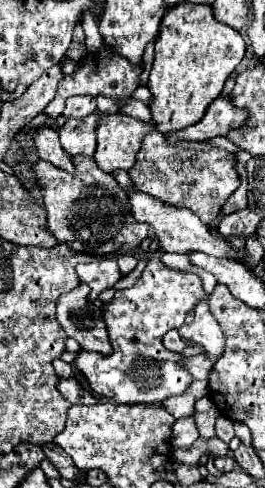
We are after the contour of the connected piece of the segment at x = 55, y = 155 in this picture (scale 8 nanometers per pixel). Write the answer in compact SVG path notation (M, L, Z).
M42 125L42 127L36 129L34 147L36 147L36 153L38 153L40 159L50 161L52 165L56 165L60 169L66 169L66 171L74 169L72 161L70 161L70 155L66 155L66 151L62 151L58 133L52 127Z

